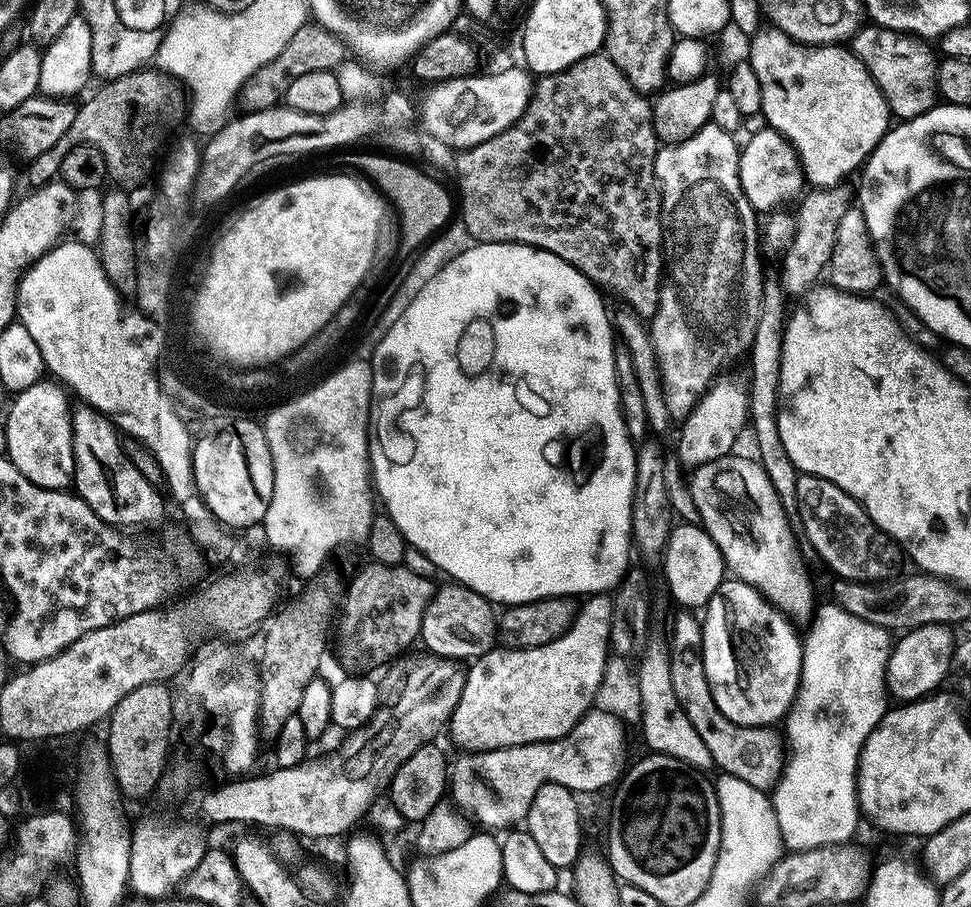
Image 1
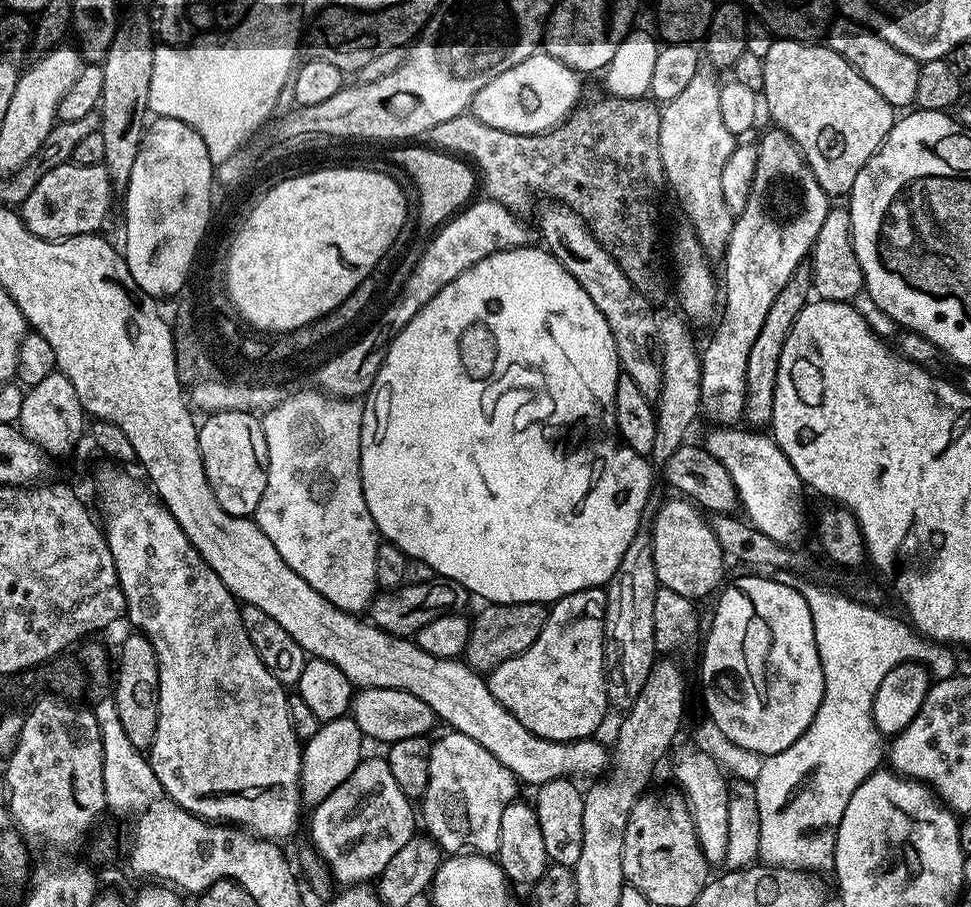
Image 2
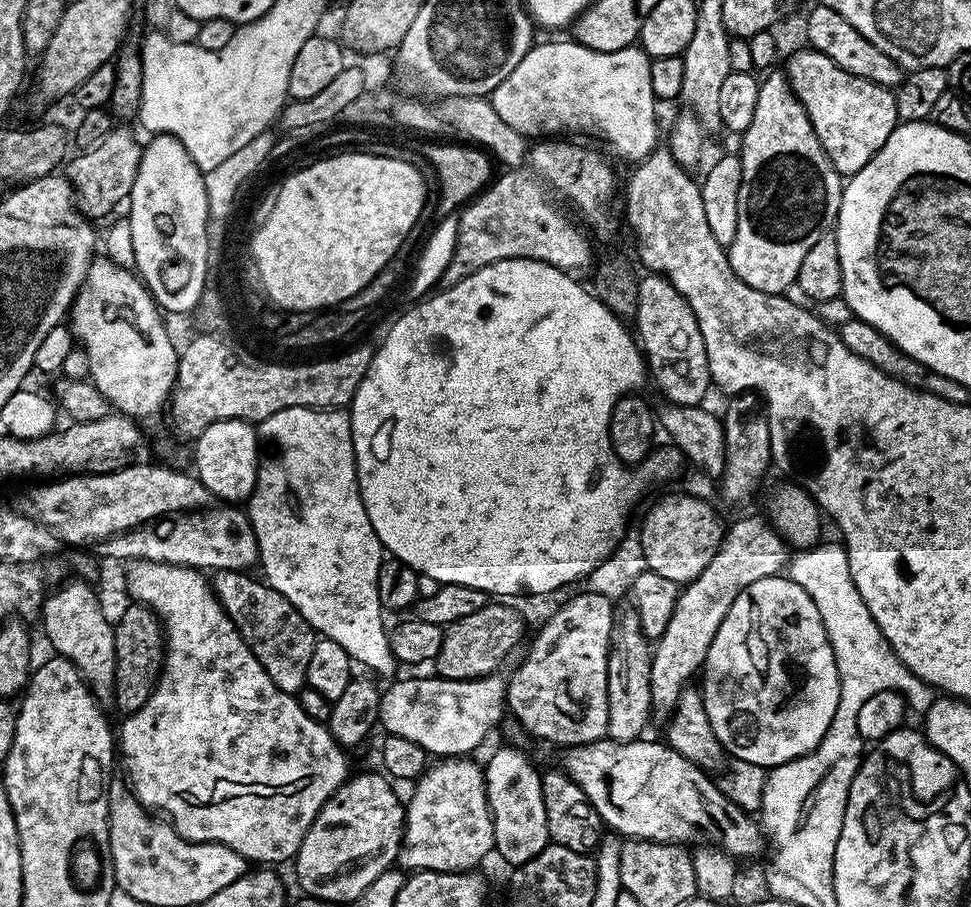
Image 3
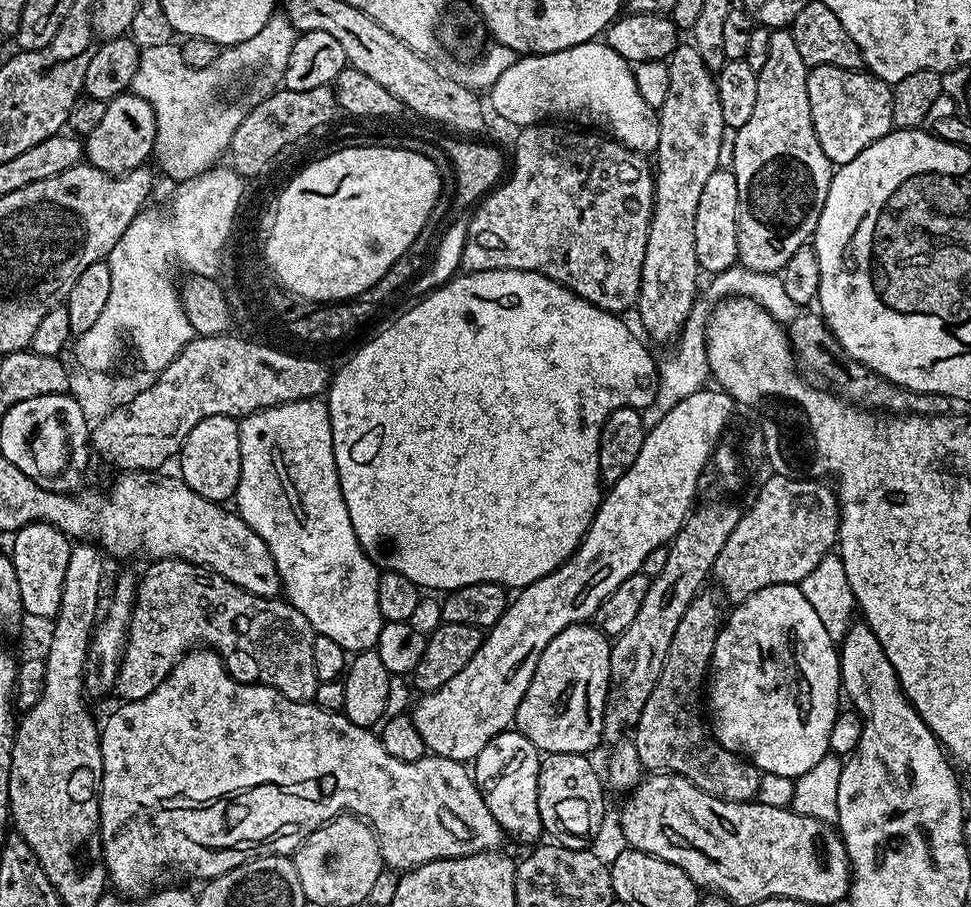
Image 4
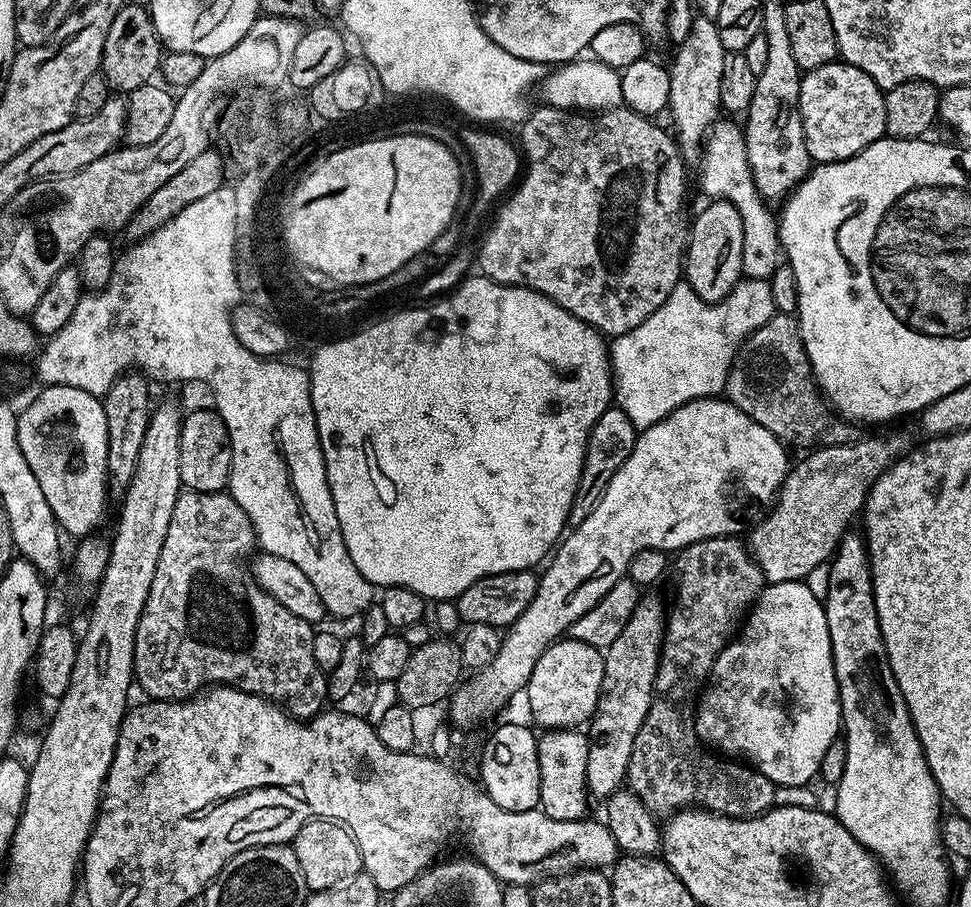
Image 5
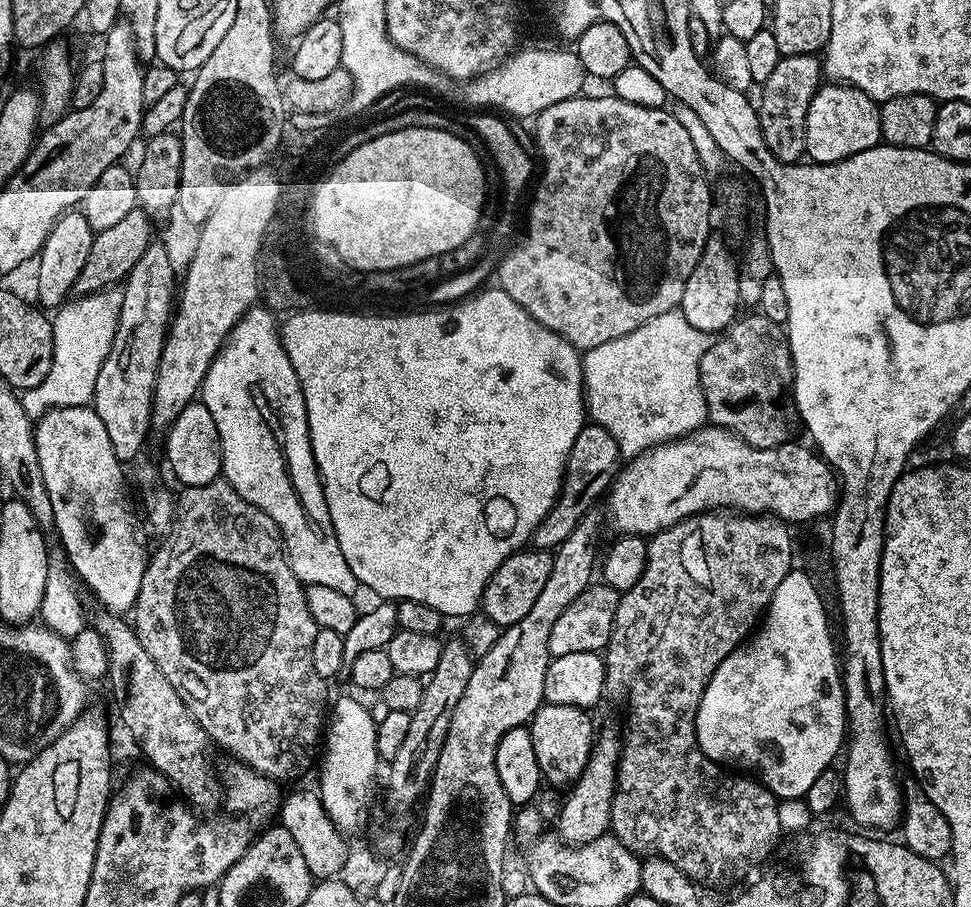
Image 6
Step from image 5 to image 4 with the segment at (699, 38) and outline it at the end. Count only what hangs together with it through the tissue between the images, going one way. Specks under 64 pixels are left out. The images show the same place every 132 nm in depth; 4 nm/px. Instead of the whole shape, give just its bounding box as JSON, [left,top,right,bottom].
[635,42,722,341]

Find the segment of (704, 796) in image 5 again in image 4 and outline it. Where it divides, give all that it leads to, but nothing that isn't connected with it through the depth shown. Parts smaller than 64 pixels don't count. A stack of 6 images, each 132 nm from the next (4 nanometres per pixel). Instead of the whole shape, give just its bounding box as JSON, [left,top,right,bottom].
[634,594,762,804]

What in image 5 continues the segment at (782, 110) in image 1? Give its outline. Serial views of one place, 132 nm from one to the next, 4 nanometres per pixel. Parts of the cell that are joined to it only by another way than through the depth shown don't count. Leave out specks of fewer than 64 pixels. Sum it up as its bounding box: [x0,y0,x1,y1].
[800,62,886,164]

